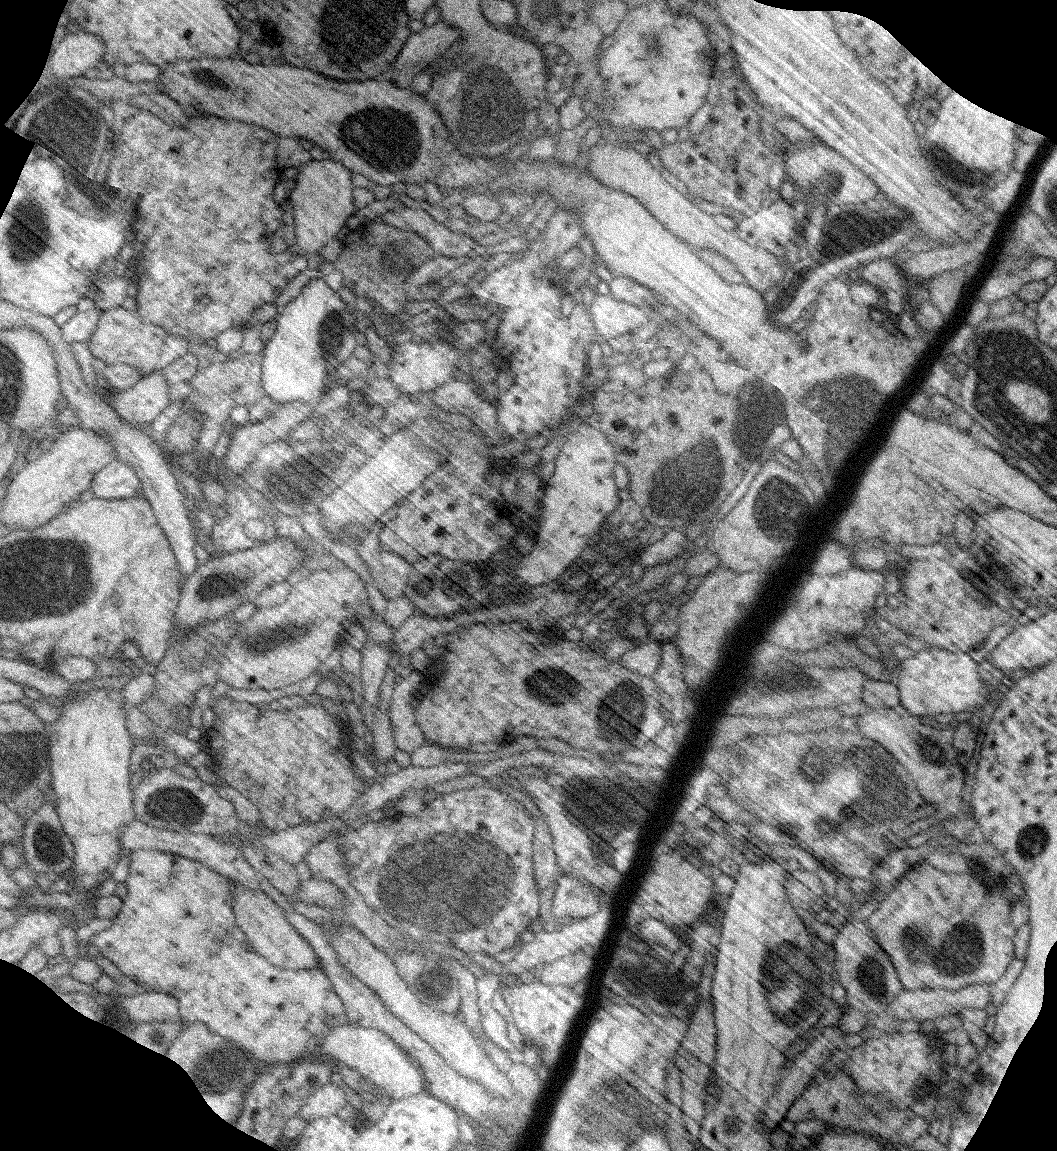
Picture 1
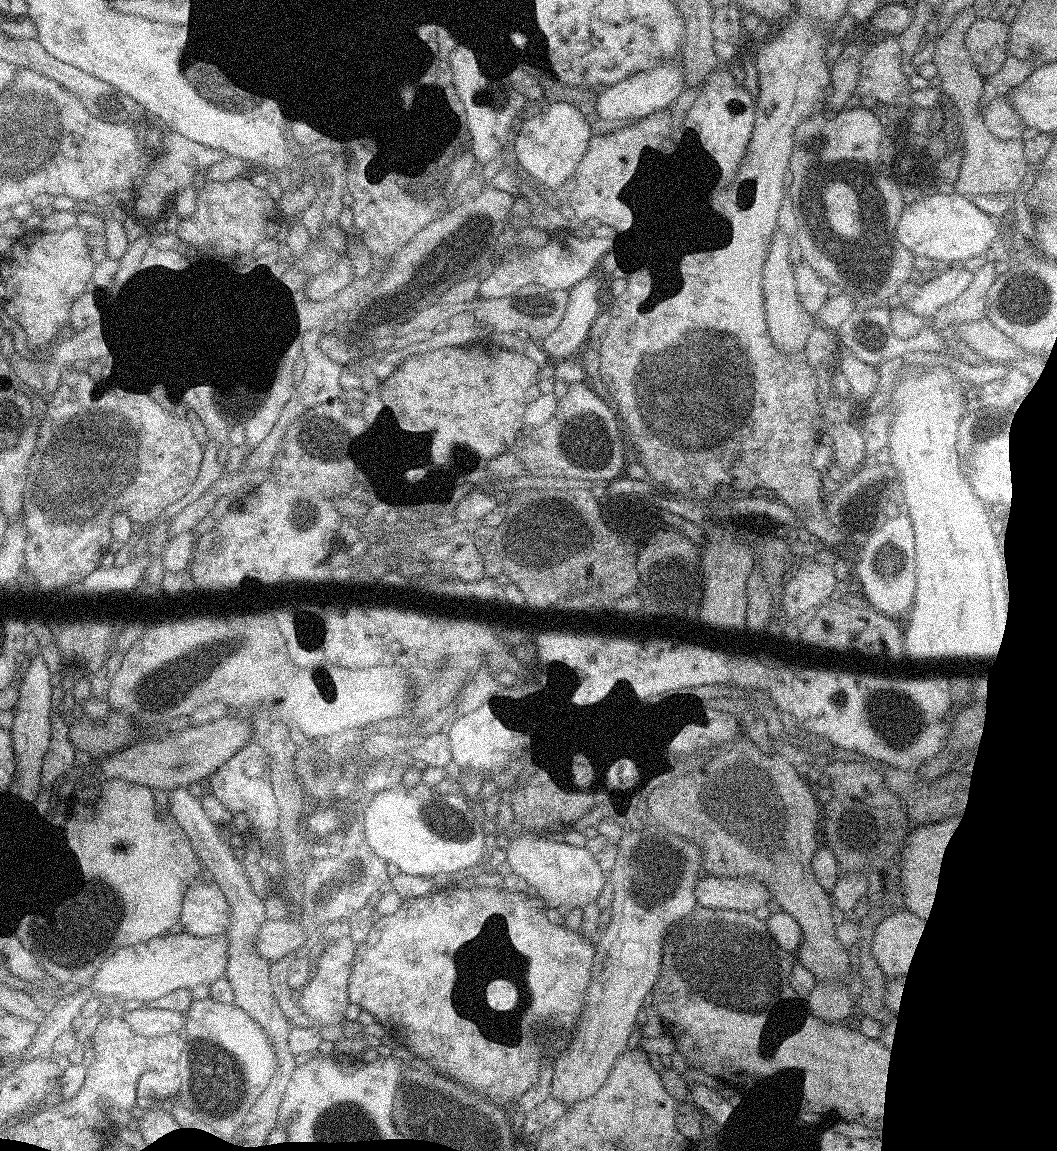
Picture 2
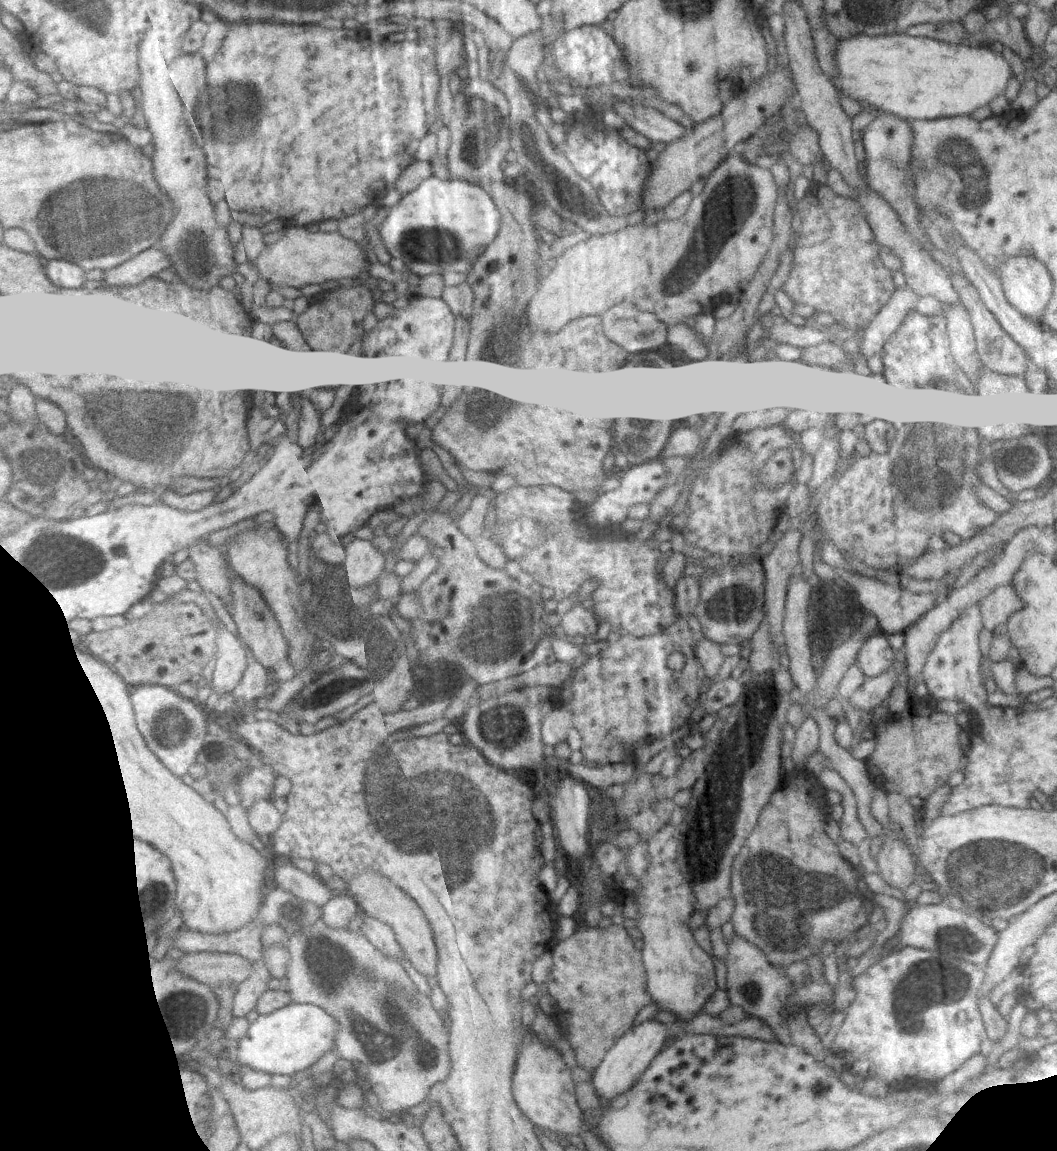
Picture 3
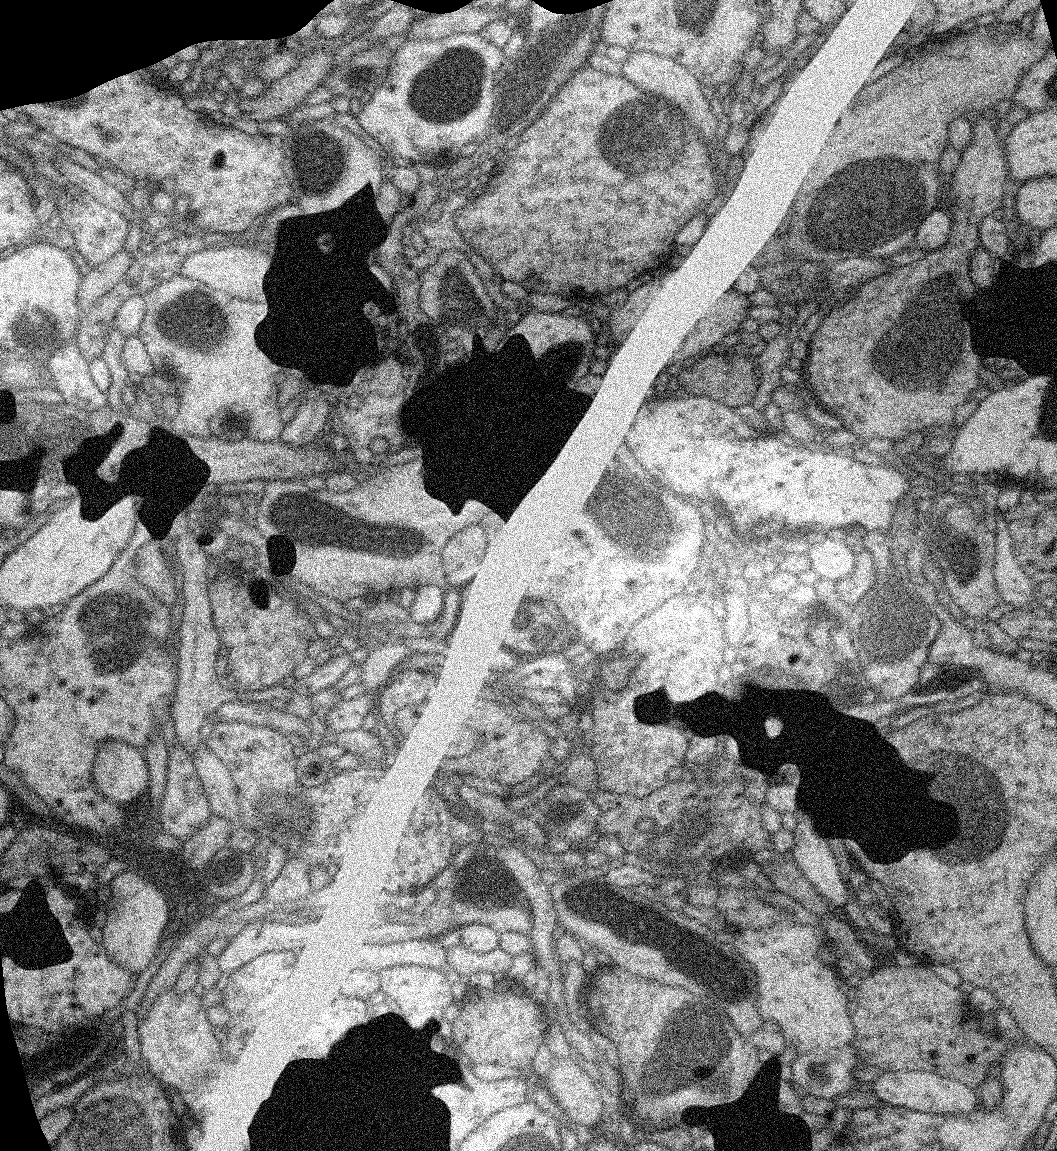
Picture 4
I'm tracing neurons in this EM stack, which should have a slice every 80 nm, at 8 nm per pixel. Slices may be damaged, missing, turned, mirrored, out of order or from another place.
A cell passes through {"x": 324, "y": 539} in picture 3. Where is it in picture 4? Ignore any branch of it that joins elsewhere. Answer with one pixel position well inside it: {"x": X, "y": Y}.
{"x": 850, "y": 588}

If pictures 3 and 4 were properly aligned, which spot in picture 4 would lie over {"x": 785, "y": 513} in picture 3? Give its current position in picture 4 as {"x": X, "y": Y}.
{"x": 467, "y": 779}

